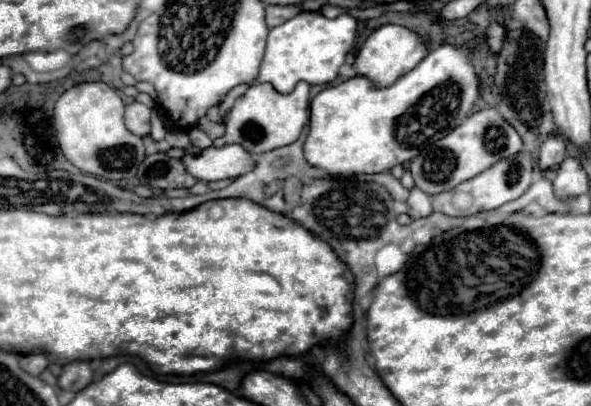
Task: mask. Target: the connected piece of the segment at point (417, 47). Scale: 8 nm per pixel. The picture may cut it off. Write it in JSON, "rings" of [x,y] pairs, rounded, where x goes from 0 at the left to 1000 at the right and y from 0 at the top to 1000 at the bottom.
{"rings":[[[650,59],[636,69],[609,118],[599,172],[609,187],[623,187],[626,197],[636,197],[636,207],[667,207],[684,177],[694,177],[717,138],[724,133],[724,94],[704,84],[701,74],[673,59]]]}

